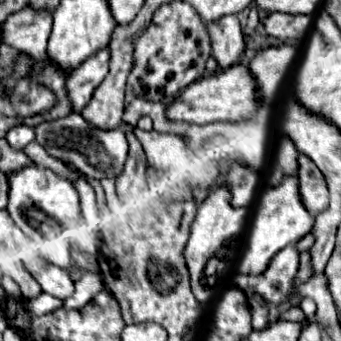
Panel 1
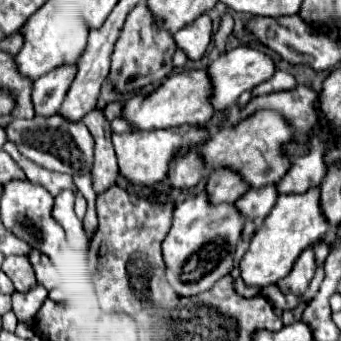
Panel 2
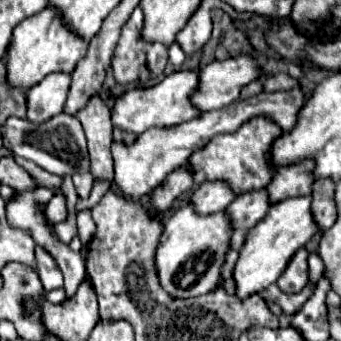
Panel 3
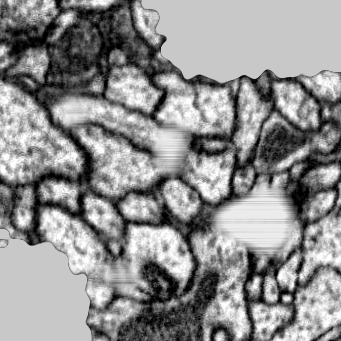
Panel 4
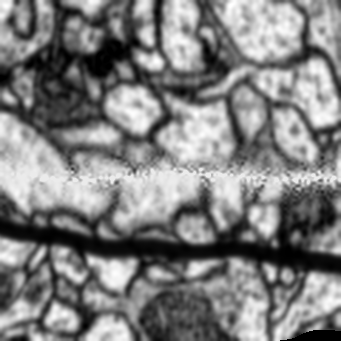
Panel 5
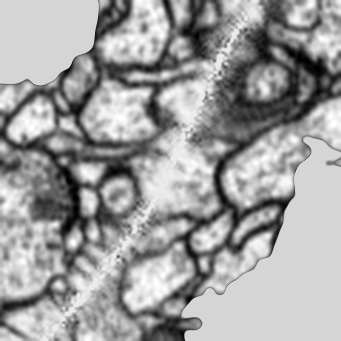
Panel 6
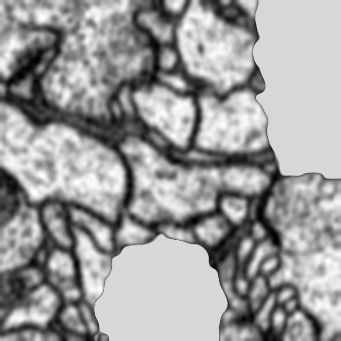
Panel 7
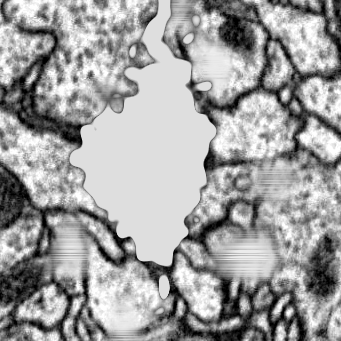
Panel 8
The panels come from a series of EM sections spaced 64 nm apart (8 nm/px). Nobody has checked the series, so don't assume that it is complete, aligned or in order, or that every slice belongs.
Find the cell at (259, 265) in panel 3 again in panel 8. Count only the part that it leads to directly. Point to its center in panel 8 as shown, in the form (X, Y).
(124, 299)

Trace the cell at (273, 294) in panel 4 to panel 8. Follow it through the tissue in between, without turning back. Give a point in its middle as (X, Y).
(280, 332)

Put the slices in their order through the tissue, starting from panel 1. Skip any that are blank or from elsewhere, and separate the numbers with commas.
1, 2, 3, 4, 5, 6, 7, 8

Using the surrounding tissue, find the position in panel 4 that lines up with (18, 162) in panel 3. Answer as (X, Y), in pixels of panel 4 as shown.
(322, 162)

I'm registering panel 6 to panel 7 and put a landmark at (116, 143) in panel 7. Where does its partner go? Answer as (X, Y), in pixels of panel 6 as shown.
(220, 148)

